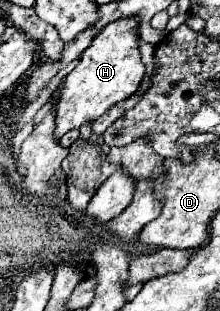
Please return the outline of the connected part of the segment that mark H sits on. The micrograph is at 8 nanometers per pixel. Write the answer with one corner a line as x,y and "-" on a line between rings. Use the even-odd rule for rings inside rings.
122,18
118,22
110,22
90,44
90,48
82,54
80,64
62,80
62,88
58,90
56,100
56,138
62,138
68,130
80,128
84,122
96,120
106,114
114,104
130,98
138,88
146,74
146,66
140,56
140,18

